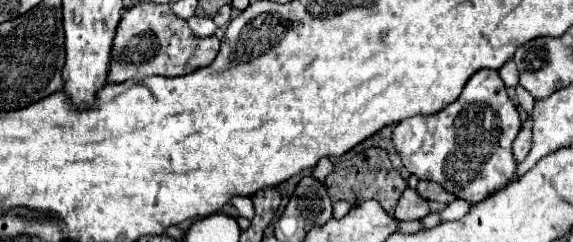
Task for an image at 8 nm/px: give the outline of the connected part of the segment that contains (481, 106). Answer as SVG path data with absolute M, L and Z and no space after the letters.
M476 72L462 94L434 116L412 116L392 130L392 142L404 168L418 180L430 180L470 204L484 200L496 190L514 182L518 162L512 156L512 142L522 128L518 110L506 94L498 72Z

